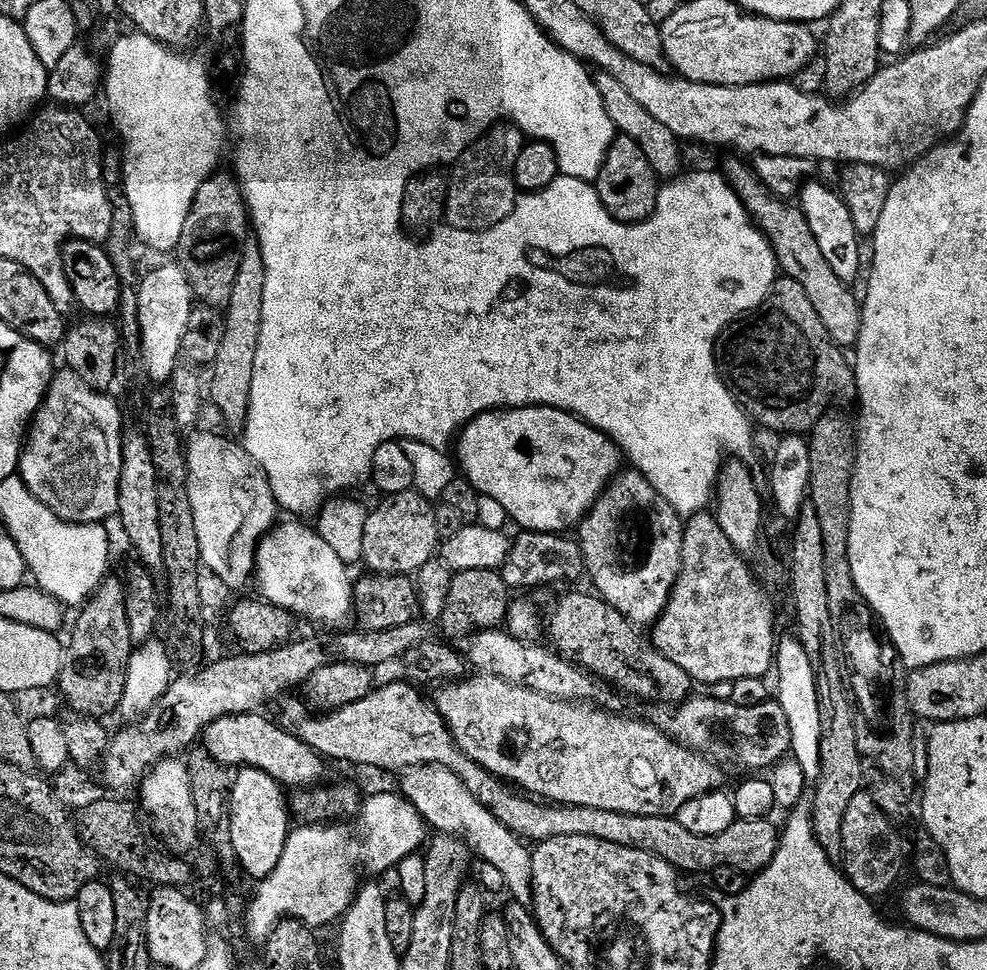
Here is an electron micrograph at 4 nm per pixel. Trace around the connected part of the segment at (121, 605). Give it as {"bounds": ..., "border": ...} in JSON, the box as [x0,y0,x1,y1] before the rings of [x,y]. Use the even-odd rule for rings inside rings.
{"bounds":[57,574,136,718],"border":[[[115,574],[109,575],[104,583],[96,589],[95,596],[79,612],[81,612],[69,639],[68,651],[65,655],[64,668],[57,680],[71,711],[83,716],[104,718],[104,715],[117,711],[125,694],[126,674],[128,673],[130,658],[136,651],[132,640],[127,610],[128,590],[123,579],[119,580]]]}

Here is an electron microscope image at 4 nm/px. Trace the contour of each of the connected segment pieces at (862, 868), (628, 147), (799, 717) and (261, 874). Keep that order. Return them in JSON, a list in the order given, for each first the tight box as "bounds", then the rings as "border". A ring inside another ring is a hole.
[{"bounds":[842,790,910,898],"border":[[[862,790],[854,794],[850,801],[849,808],[846,809],[846,818],[842,818],[842,850],[844,858],[842,861],[842,871],[848,877],[848,881],[855,888],[869,898],[884,896],[900,880],[900,875],[907,869],[910,864],[910,848],[906,843],[904,845],[904,836],[895,828],[893,817],[887,816],[884,811],[877,806],[874,798],[867,791]]]},{"bounds":[594,135,662,224],"border":[[[617,135],[604,159],[599,176],[595,177],[594,187],[615,220],[621,220],[623,224],[643,224],[656,212],[656,199],[662,184],[650,162],[646,162],[642,146],[638,146],[634,138]]]},{"bounds":[774,635,822,782],"border":[[[795,635],[779,641],[774,665],[774,696],[782,706],[786,718],[790,722],[792,735],[791,755],[802,766],[809,782],[820,779],[820,759],[822,758],[822,710],[818,702],[818,686],[816,671],[810,662],[810,654],[806,654],[803,645]],[[780,671],[780,673],[778,673]]]},{"bounds":[230,766,290,881],"border":[[[244,766],[235,773],[232,781],[230,834],[243,875],[253,876],[253,881],[265,880],[274,866],[278,866],[282,850],[286,850],[290,823],[288,824],[288,800],[284,795],[284,785],[258,768]]]}]

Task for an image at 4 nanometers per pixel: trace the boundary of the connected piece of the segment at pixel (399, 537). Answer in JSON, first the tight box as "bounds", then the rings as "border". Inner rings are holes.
{"bounds":[363,490,442,576],"border":[[[415,490],[384,496],[381,504],[369,511],[366,518],[366,538],[364,539],[363,563],[368,564],[367,571],[382,576],[412,576],[426,562],[430,562],[437,555],[442,543],[440,524],[436,521],[436,512],[433,501],[426,499],[422,493]]]}

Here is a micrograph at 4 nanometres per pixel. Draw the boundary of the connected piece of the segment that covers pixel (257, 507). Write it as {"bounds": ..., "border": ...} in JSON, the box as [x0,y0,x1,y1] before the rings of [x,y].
{"bounds":[187,432,278,588],"border":[[[196,432],[187,437],[188,488],[193,507],[195,533],[198,534],[201,562],[205,569],[213,572],[228,588],[244,588],[254,580],[256,571],[256,549],[260,541],[272,531],[277,523],[278,505],[270,490],[266,474],[244,449],[243,443],[227,440],[216,432]]]}

